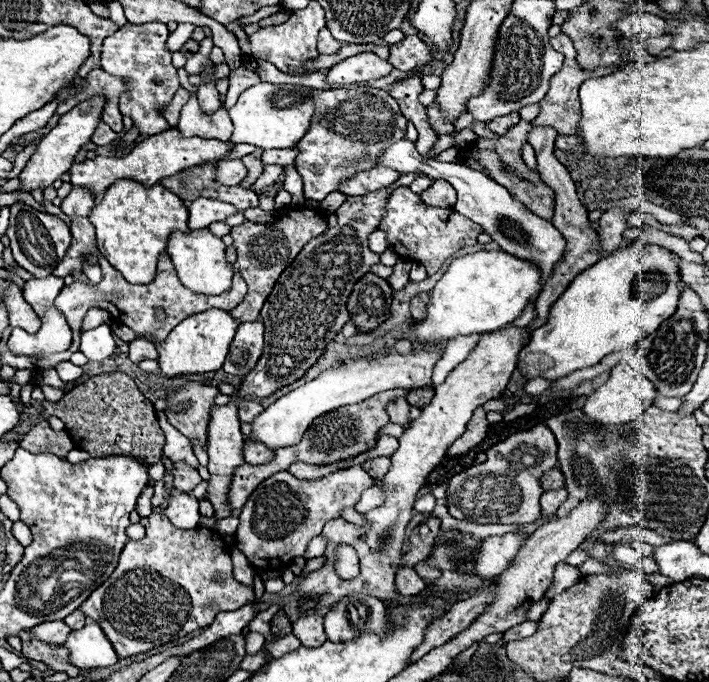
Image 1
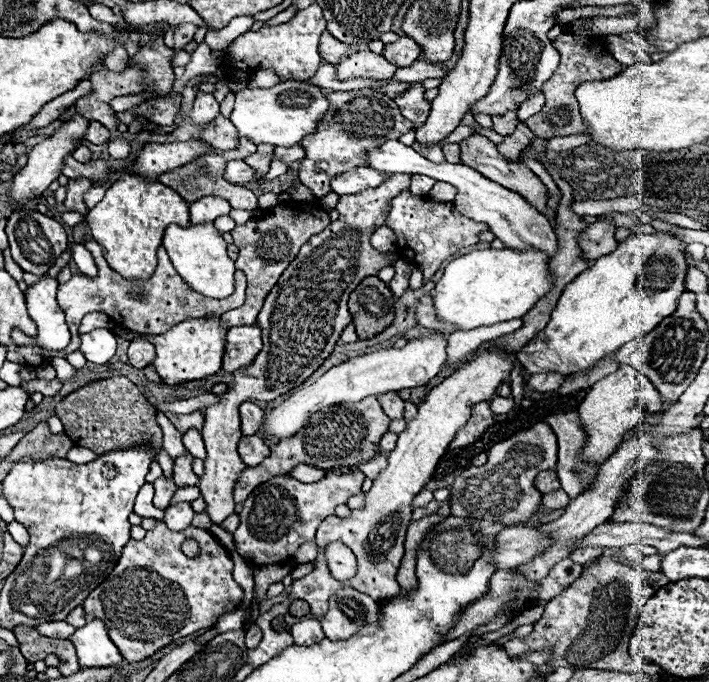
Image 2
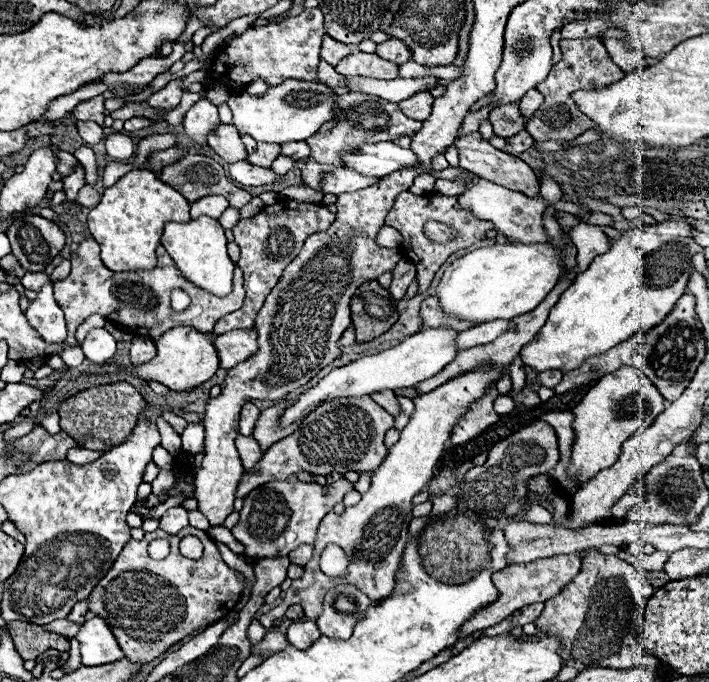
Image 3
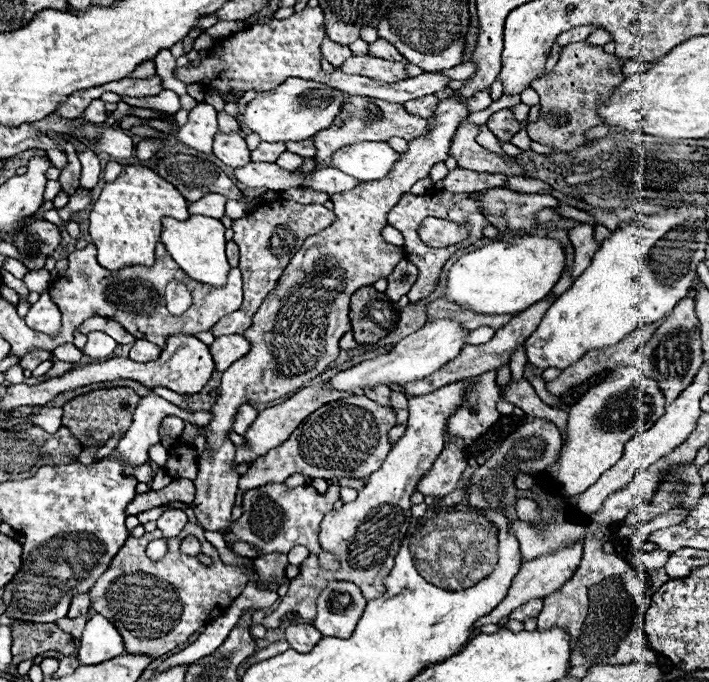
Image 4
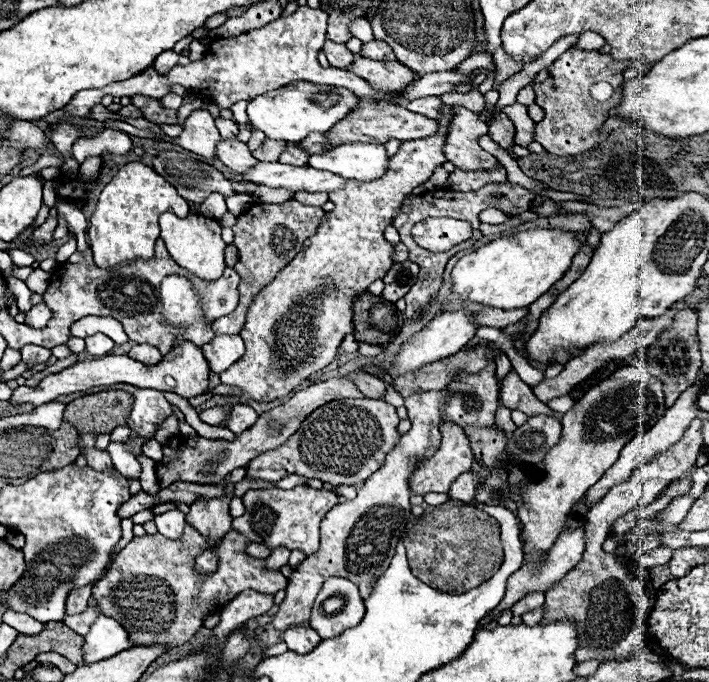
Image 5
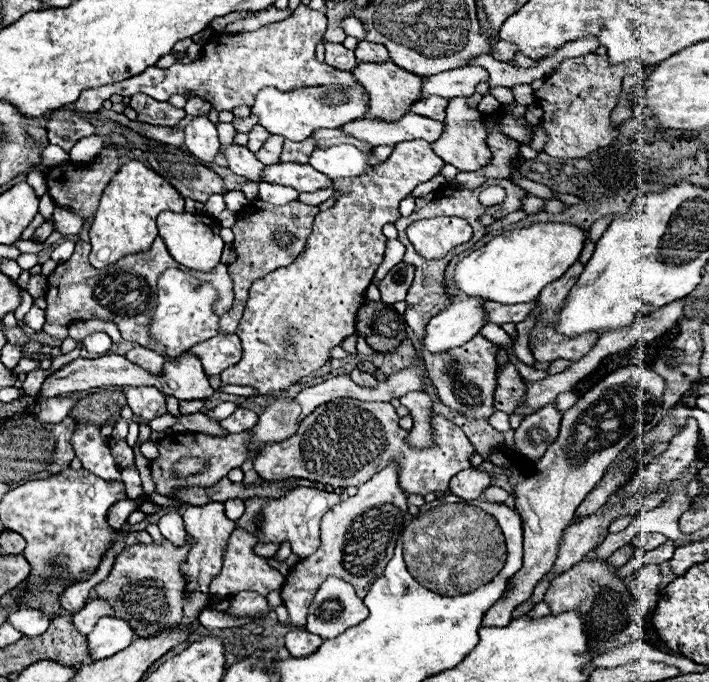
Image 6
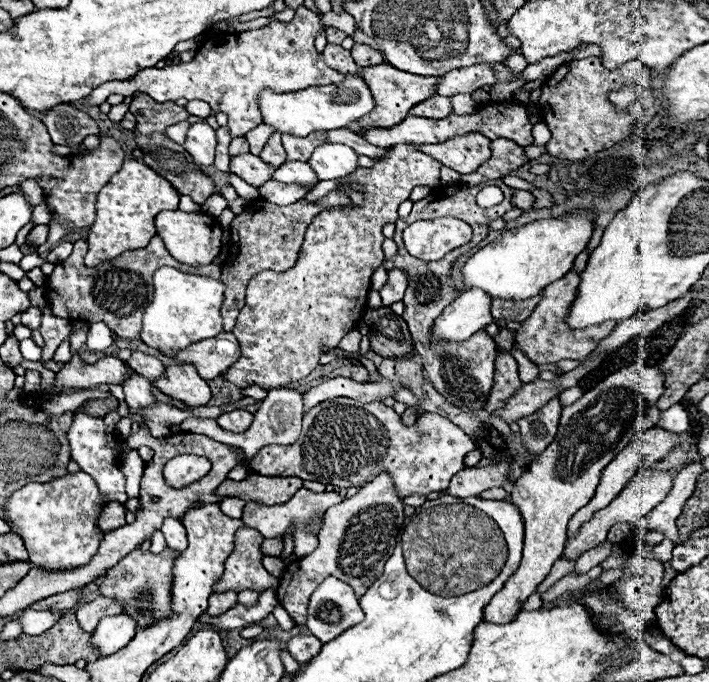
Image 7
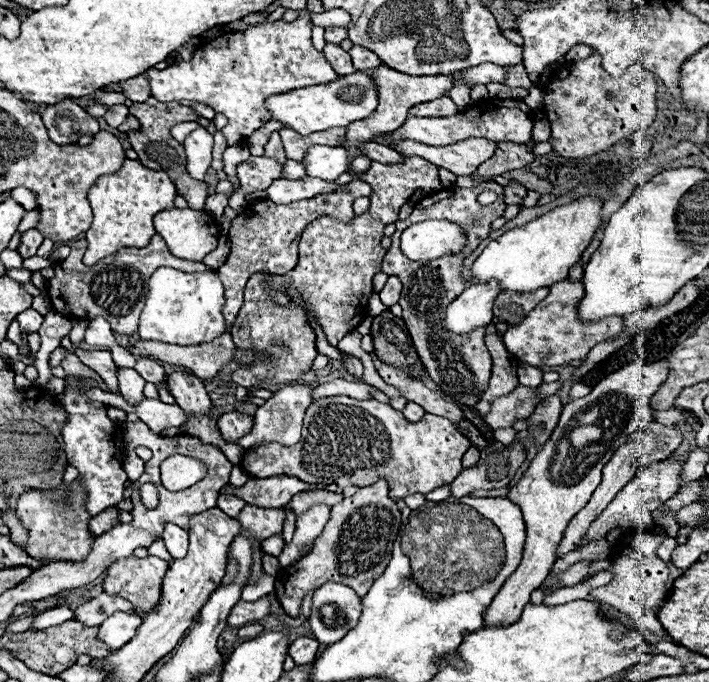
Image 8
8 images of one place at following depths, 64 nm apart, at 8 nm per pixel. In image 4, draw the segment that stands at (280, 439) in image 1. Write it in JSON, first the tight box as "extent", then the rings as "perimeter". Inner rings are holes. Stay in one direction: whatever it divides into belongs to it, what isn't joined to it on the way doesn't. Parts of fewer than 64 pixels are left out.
{"extent":[328,236,566,394],"perimeter":[[[514,236],[506,242],[494,242],[458,258],[448,272],[444,298],[452,304],[466,306],[476,314],[486,314],[486,316],[518,314],[528,310],[538,300],[542,300],[554,288],[564,266],[566,266],[566,254],[556,240],[550,240],[548,236]],[[436,320],[436,322],[428,322],[424,324],[418,332],[406,336],[404,340],[400,340],[390,352],[384,352],[376,358],[370,358],[370,360],[364,360],[348,370],[342,370],[338,374],[334,374],[330,380],[328,380],[328,386],[332,390],[338,390],[338,392],[354,392],[354,394],[360,394],[360,390],[366,390],[366,388],[374,388],[376,384],[384,384],[384,386],[390,386],[390,384],[408,384],[408,382],[414,382],[414,380],[420,380],[424,376],[430,376],[434,374],[436,370],[440,370],[440,366],[444,366],[446,362],[454,360],[458,356],[458,352],[462,350],[464,346],[464,338],[466,338],[468,330],[460,330],[460,326],[452,320]]]}

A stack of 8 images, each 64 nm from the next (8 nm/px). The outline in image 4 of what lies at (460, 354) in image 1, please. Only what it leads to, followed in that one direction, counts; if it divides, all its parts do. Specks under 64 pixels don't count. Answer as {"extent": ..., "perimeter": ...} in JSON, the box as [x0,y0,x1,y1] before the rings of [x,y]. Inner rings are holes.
{"extent":[466,328,496,344],"perimeter":[[[478,328],[478,330],[472,330],[472,332],[468,332],[466,344],[484,344],[484,342],[494,338],[494,332],[496,332],[496,328]]]}

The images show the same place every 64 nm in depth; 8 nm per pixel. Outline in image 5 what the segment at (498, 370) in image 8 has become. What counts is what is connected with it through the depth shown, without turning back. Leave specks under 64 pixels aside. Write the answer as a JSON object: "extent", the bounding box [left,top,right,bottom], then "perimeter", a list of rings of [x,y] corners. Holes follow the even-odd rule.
{"extent":[500,370,562,422],"perimeter":[[[510,370],[510,374],[502,380],[500,384],[500,404],[508,406],[510,410],[522,410],[526,416],[538,416],[538,414],[546,414],[546,416],[556,416],[558,422],[562,422],[560,412],[550,410],[544,402],[540,402],[532,388],[528,384],[524,384],[518,374],[514,370]]]}

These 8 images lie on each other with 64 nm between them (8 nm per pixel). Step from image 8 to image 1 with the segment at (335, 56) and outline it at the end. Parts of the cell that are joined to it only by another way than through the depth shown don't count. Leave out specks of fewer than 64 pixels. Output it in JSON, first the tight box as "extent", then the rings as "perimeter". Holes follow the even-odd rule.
{"extent":[318,28,342,52],"perimeter":[[[322,28],[318,34],[318,52],[336,52],[336,48],[342,48],[342,42],[332,38],[328,28]]]}

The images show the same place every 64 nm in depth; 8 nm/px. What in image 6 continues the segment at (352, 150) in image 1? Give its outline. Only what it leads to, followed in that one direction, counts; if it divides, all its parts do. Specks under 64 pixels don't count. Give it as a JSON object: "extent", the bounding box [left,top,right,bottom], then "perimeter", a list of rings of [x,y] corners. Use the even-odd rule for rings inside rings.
{"extent":[340,112,444,146],"perimeter":[[[406,112],[400,120],[394,122],[380,118],[358,118],[340,126],[340,130],[348,136],[368,142],[370,146],[396,146],[398,142],[420,138],[434,142],[444,132],[444,122]]]}

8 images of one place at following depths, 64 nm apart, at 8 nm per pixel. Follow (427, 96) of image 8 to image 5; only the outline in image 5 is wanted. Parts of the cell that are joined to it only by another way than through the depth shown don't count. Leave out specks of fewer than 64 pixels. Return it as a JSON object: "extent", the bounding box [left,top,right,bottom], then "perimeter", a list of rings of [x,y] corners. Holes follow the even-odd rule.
{"extent":[348,56,418,92],"perimeter":[[[356,56],[356,60],[348,66],[348,72],[364,76],[370,84],[376,84],[376,88],[388,88],[390,92],[400,92],[404,84],[410,84],[412,78],[418,78],[400,62],[382,62],[364,56]]]}

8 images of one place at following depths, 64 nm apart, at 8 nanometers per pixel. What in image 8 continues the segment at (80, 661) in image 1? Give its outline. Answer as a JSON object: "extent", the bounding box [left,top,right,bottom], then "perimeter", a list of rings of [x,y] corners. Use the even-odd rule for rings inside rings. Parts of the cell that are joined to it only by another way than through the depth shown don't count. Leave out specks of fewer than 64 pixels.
{"extent":[98,612,142,650],"perimeter":[[[114,612],[112,616],[108,616],[98,630],[98,640],[104,642],[110,650],[118,650],[124,644],[128,644],[128,640],[134,638],[136,628],[142,624],[142,618],[138,618],[136,614],[128,614],[128,612]]]}

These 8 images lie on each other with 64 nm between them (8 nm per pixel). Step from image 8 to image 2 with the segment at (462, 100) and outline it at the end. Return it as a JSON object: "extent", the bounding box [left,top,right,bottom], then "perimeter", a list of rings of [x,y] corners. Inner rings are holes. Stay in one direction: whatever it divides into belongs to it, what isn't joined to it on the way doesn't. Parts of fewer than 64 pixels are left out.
{"extent":[460,134,548,214],"perimeter":[[[472,134],[470,138],[462,140],[462,142],[460,142],[460,160],[462,160],[462,164],[478,170],[482,176],[488,176],[492,182],[498,182],[500,186],[510,188],[512,192],[520,194],[520,196],[522,196],[528,204],[532,204],[538,212],[542,212],[542,214],[546,212],[548,188],[546,188],[546,186],[540,182],[540,178],[538,178],[534,172],[530,172],[522,162],[506,162],[506,158],[500,156],[500,152],[496,150],[496,146],[494,146],[488,138],[484,138],[484,136],[480,136],[480,134]]]}

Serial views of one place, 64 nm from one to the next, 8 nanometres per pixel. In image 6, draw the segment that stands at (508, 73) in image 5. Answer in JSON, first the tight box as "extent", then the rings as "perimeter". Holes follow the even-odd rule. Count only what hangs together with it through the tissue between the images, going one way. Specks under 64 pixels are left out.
{"extent":[493,40,517,66],"perimeter":[[[499,40],[495,44],[493,52],[493,57],[497,60],[515,66],[515,64],[513,63],[513,58],[515,53],[517,52],[517,48],[511,42]]]}

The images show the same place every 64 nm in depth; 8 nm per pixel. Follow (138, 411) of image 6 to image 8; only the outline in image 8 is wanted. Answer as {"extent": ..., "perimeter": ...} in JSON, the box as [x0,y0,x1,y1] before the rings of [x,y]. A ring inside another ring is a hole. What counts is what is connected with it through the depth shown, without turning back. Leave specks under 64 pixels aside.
{"extent":[118,368,146,406],"perimeter":[[[120,368],[118,370],[118,384],[120,384],[120,392],[128,400],[128,404],[136,406],[142,400],[146,400],[144,398],[146,380],[138,372],[134,372],[132,368]]]}

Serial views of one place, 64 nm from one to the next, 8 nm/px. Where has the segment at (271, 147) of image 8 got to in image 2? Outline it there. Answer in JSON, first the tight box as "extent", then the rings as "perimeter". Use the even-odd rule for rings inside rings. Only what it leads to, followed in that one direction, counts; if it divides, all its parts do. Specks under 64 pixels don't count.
{"extent":[244,144,274,176],"perimeter":[[[264,144],[258,146],[258,150],[250,156],[244,158],[244,162],[254,170],[256,176],[264,176],[264,172],[268,172],[268,166],[270,166],[270,160],[268,160],[268,152],[272,152],[274,148],[268,148]]]}

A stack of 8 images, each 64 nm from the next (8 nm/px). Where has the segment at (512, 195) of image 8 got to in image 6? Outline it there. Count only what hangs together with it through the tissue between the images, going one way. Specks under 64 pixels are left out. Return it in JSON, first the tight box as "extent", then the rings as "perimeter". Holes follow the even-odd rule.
{"extent":[522,194,544,214],"perimeter":[[[528,194],[528,196],[524,198],[522,210],[524,210],[526,214],[538,214],[538,212],[544,212],[544,198],[536,198],[536,196]]]}

